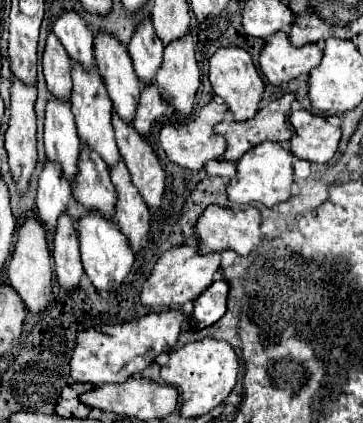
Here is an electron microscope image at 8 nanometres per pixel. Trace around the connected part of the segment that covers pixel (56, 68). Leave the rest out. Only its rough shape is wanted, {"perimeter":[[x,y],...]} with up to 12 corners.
{"perimeter":[[53,31],[41,65],[47,89],[71,97],[71,59]]}

